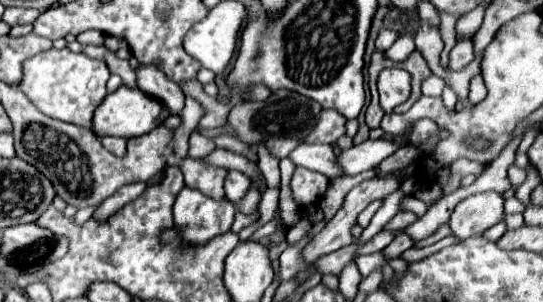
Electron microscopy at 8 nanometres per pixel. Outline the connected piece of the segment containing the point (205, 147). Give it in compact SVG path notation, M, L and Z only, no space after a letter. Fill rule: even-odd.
M196 129L190 135L187 156L192 158L202 158L210 154L215 147L212 139L204 137L199 133L199 129Z

